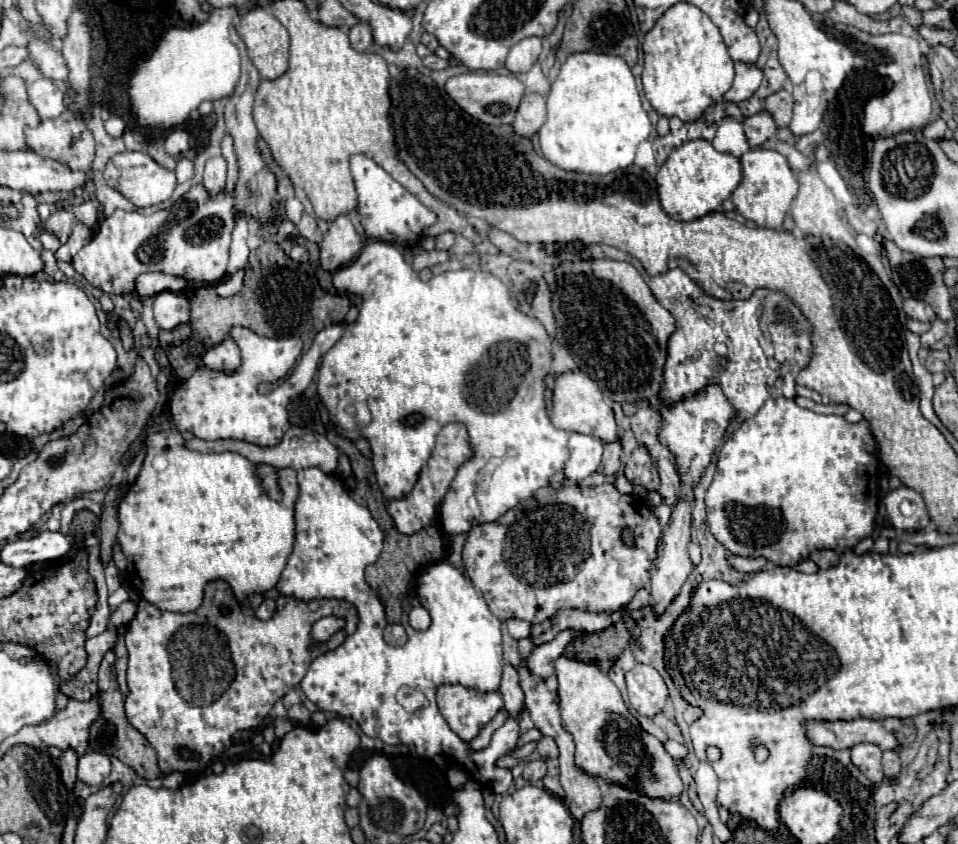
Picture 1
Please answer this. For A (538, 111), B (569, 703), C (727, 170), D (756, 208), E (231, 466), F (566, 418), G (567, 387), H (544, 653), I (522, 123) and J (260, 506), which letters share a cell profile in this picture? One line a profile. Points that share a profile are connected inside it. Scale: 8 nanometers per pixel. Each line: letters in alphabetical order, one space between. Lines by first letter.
A I
B
C
D
E J
F G
H

